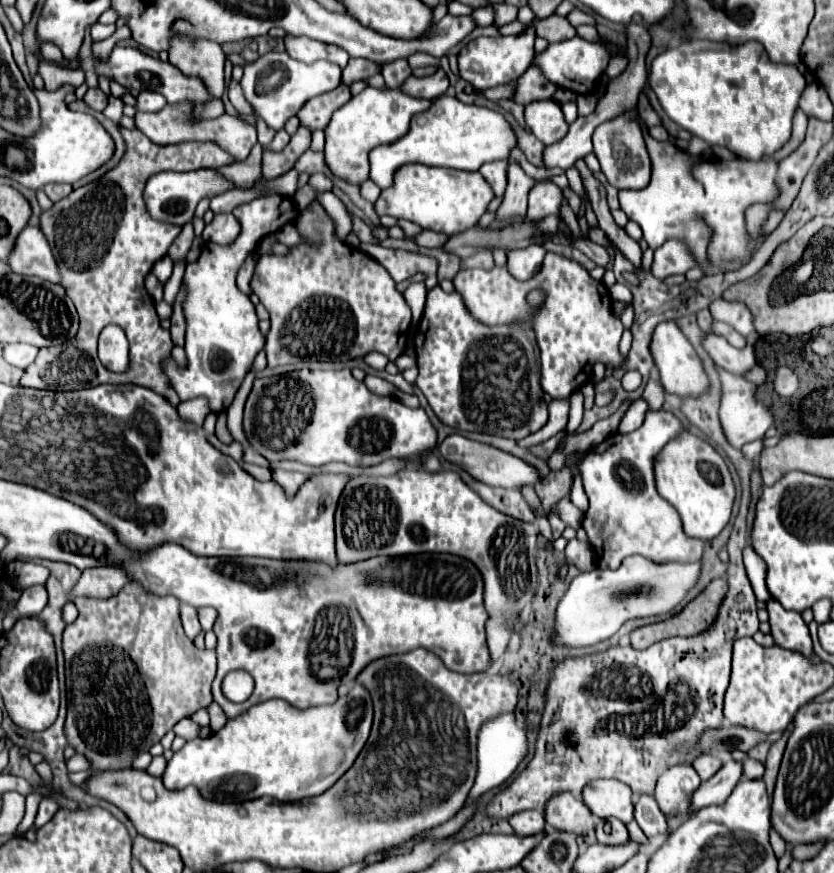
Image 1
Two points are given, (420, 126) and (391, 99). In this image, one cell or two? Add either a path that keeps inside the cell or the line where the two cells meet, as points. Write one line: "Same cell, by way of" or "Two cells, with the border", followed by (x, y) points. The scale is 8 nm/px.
Two cells, with the border (368, 180), (370, 173), (369, 153), (375, 147), (388, 145), (402, 139), (409, 132), (413, 117), (429, 109), (432, 102)

